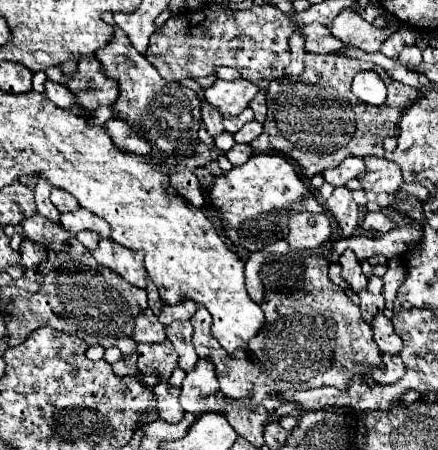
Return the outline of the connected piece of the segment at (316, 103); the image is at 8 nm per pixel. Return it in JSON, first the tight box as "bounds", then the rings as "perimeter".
{"bounds":[251,54,419,178],"perimeter":[[[305,54],[305,72],[301,76],[279,78],[269,84],[269,112],[263,122],[263,134],[251,142],[251,148],[255,152],[281,152],[293,158],[301,166],[305,178],[313,178],[327,168],[335,168],[349,156],[383,156],[383,140],[387,136],[395,136],[399,118],[413,102],[417,102],[419,92],[393,80],[389,74],[383,74],[389,88],[387,102],[381,106],[369,106],[357,100],[351,92],[353,76],[367,68],[383,74],[383,70],[377,70],[379,66],[361,60],[337,54]]]}

